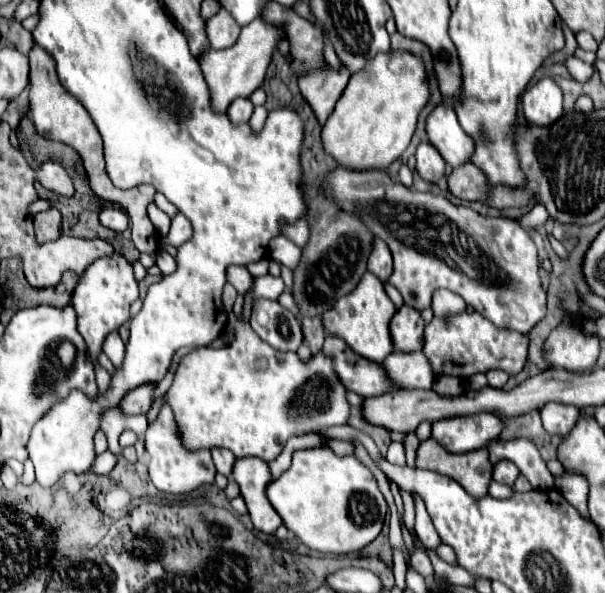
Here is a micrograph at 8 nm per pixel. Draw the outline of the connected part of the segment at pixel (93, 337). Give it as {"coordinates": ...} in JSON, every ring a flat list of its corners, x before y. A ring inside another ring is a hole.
{"coordinates":[[120,252,94,260,80,276,78,288,72,296,72,306,78,312,78,332,86,340,94,364,98,364,96,358,102,352,102,342,106,334,118,330,126,320,130,320,128,310,134,300,138,300,138,282,134,280,132,264]]}

